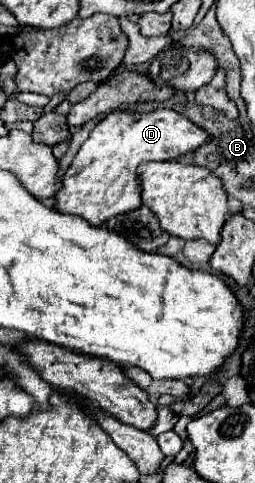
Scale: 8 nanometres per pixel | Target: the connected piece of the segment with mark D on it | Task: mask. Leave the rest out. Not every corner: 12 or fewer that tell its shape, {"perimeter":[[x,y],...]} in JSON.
{"perimeter":[[172,109],[112,111],[82,143],[60,213],[100,227],[138,209],[136,167],[208,135]]}

